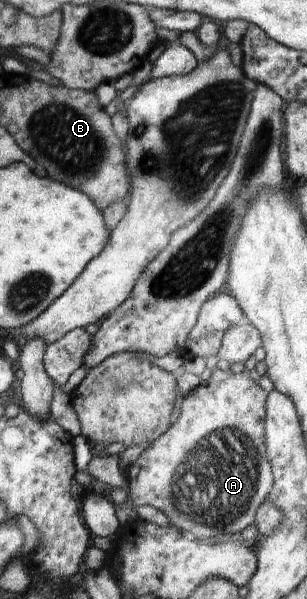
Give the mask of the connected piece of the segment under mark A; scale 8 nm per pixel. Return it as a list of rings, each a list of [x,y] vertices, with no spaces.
[[[219,365],[212,370],[207,382],[184,395],[178,420],[127,467],[125,477],[134,507],[150,505],[156,508],[168,518],[172,527],[198,541],[213,541],[220,535],[236,534],[255,523],[256,512],[272,489],[273,474],[264,444],[267,392],[249,373],[246,370],[234,374]]]

